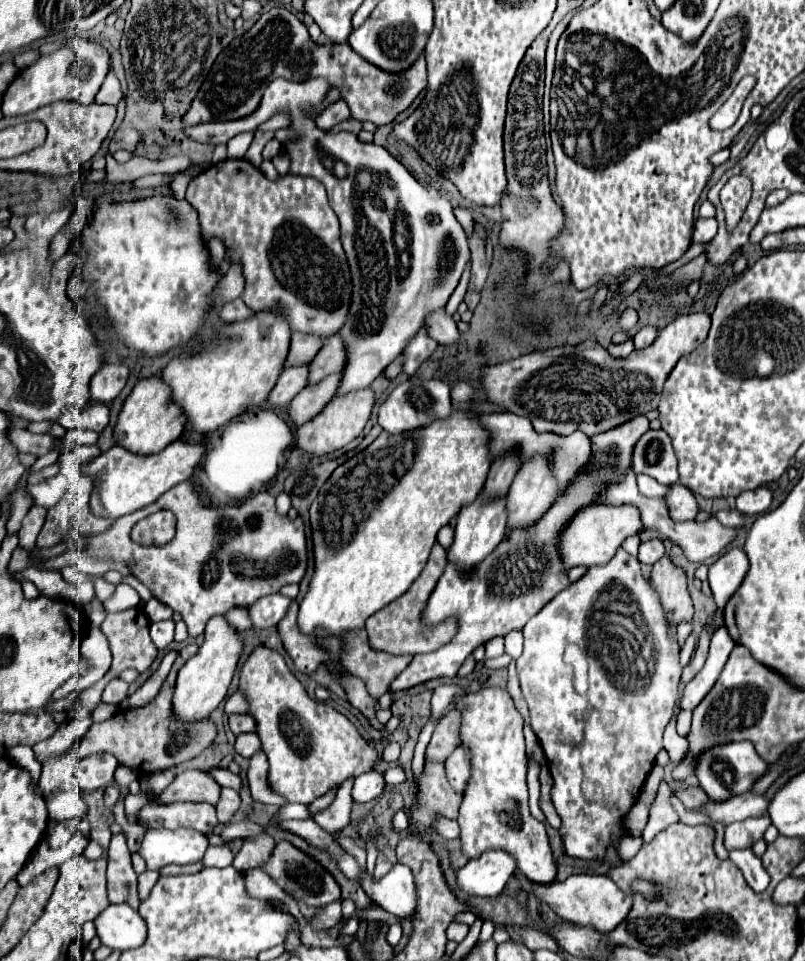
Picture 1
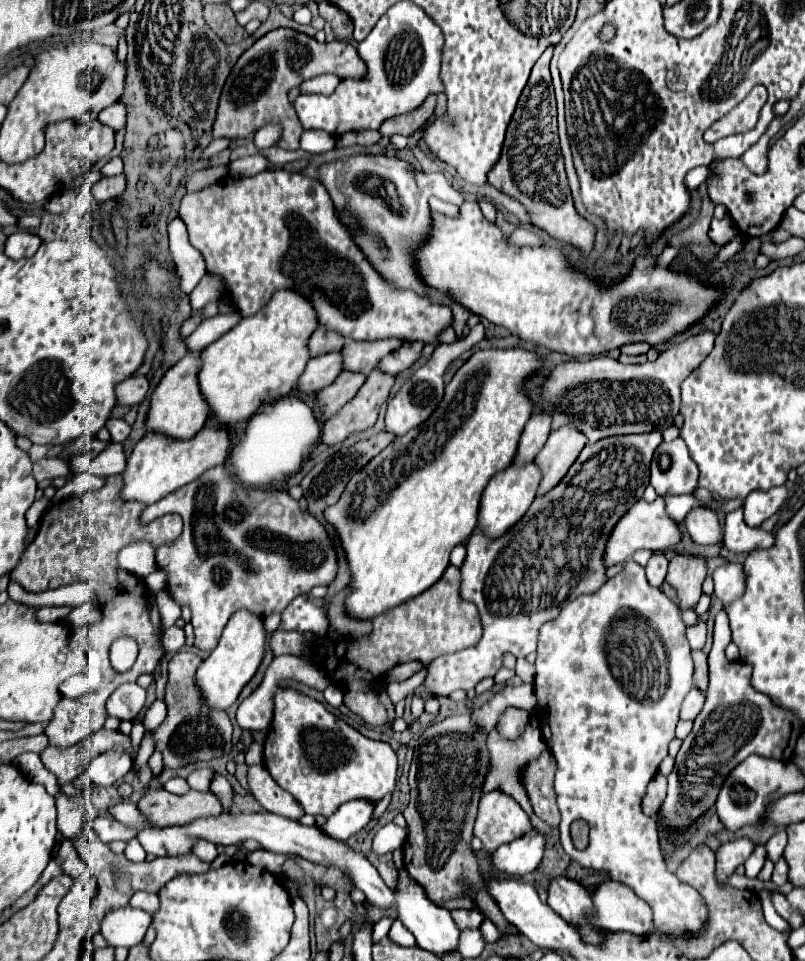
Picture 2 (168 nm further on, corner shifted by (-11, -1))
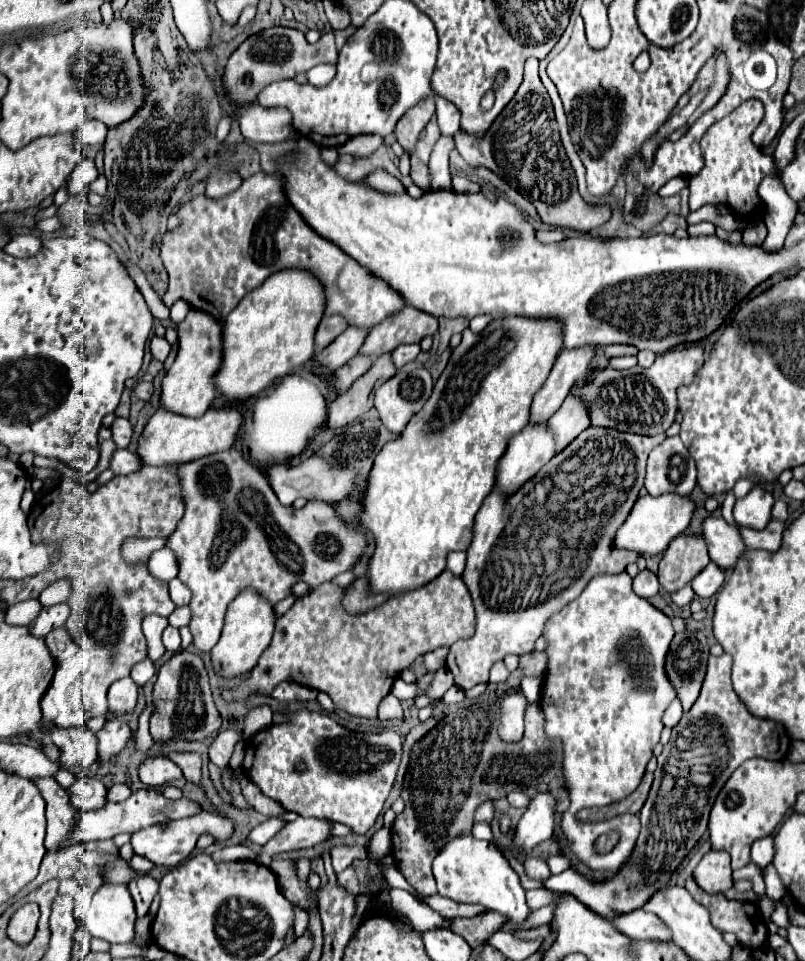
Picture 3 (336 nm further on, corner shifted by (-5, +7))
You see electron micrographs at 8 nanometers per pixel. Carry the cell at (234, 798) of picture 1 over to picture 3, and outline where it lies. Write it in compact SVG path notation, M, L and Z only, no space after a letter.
M169 752L167 758L171 758L175 764L179 764L183 768L183 776L189 782L201 782L201 756L195 752L181 752L181 754L173 754Z

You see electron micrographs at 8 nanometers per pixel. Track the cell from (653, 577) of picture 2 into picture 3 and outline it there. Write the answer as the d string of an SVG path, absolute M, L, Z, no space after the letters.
M649 568L639 570L639 574L637 574L635 580L633 580L633 590L635 590L639 596L651 598L651 596L657 594L657 590L659 590L657 574L655 574L653 570L649 570Z

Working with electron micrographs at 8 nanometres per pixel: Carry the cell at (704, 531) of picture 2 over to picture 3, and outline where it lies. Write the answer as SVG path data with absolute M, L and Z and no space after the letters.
M707 516L703 520L703 540L707 542L711 560L721 568L733 568L745 544L735 526L727 524L723 518Z

